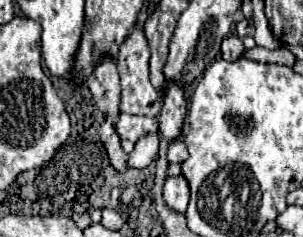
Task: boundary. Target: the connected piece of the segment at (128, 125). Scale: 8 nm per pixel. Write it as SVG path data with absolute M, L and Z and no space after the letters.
M120 115L116 131L122 139L136 143L144 135L158 133L158 119L156 117L138 117L138 115Z

